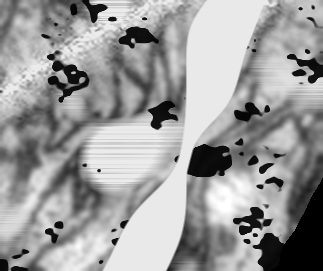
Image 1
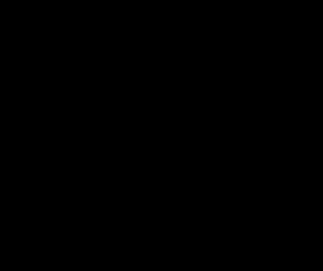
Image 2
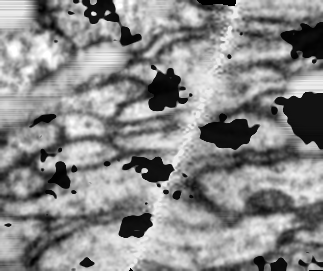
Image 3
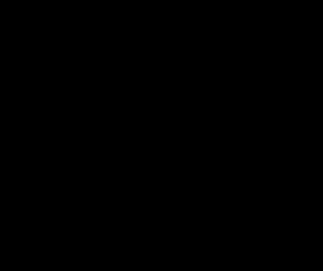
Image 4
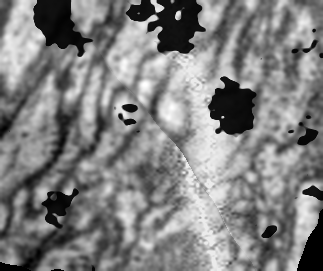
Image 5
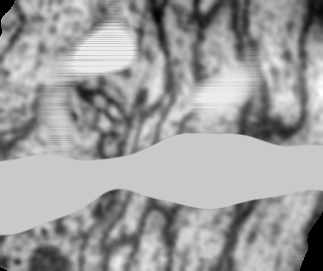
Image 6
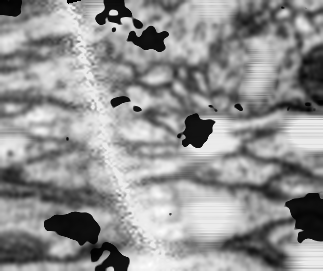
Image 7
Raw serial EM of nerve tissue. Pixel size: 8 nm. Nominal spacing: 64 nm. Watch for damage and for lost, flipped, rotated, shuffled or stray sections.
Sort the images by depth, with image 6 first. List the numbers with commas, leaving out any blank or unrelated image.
6, 7, 3, 1, 5

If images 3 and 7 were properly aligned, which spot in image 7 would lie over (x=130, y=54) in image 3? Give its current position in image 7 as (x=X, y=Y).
(x=148, y=81)

